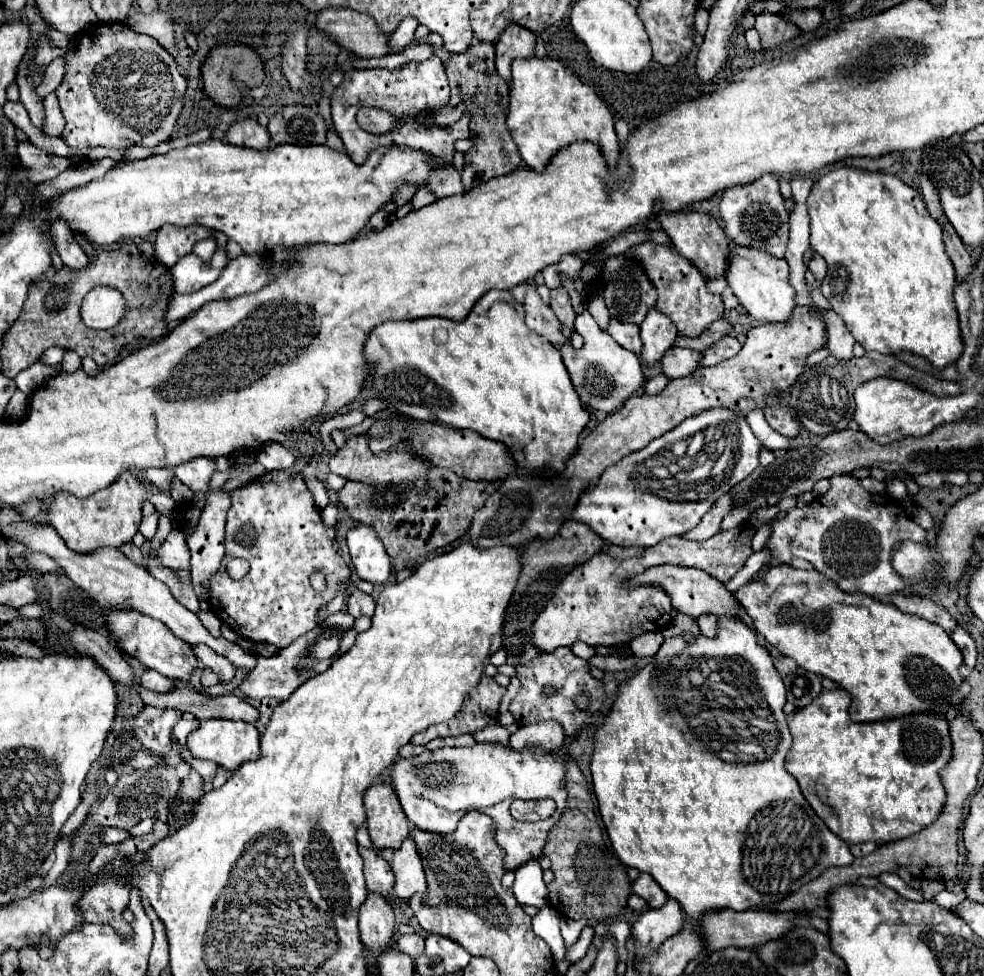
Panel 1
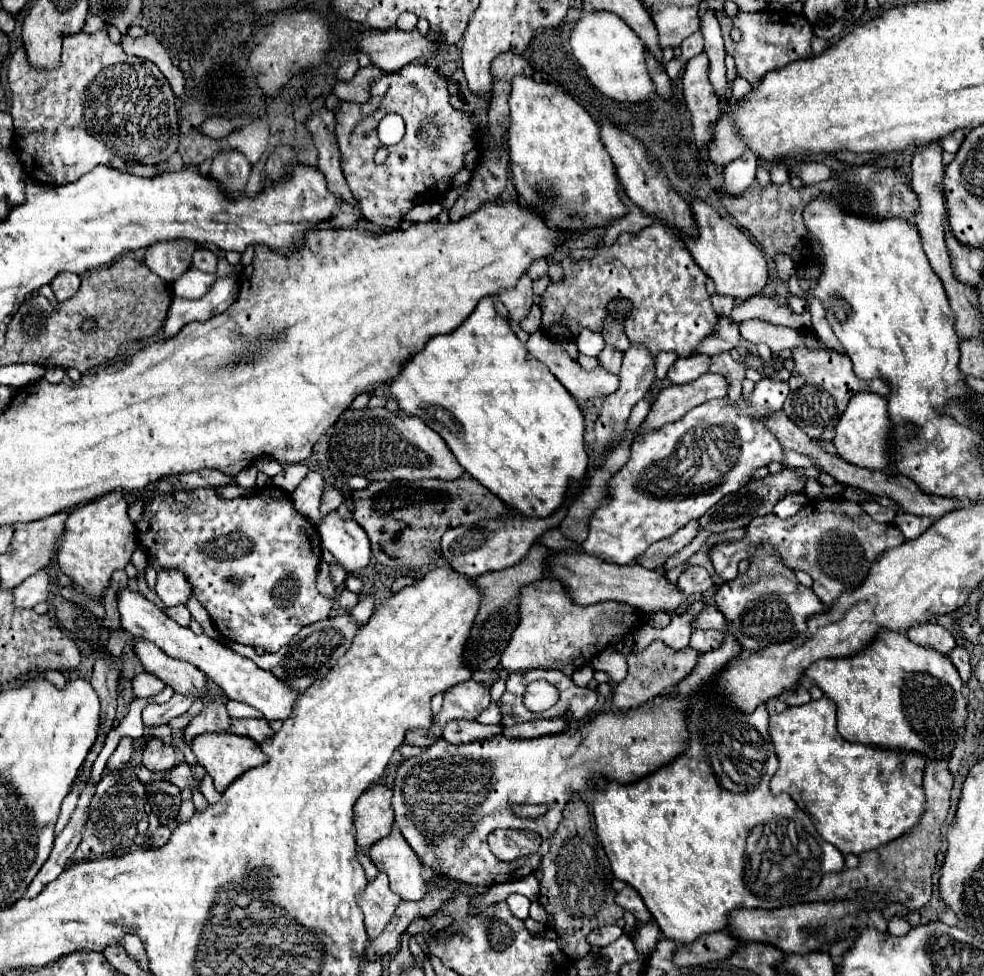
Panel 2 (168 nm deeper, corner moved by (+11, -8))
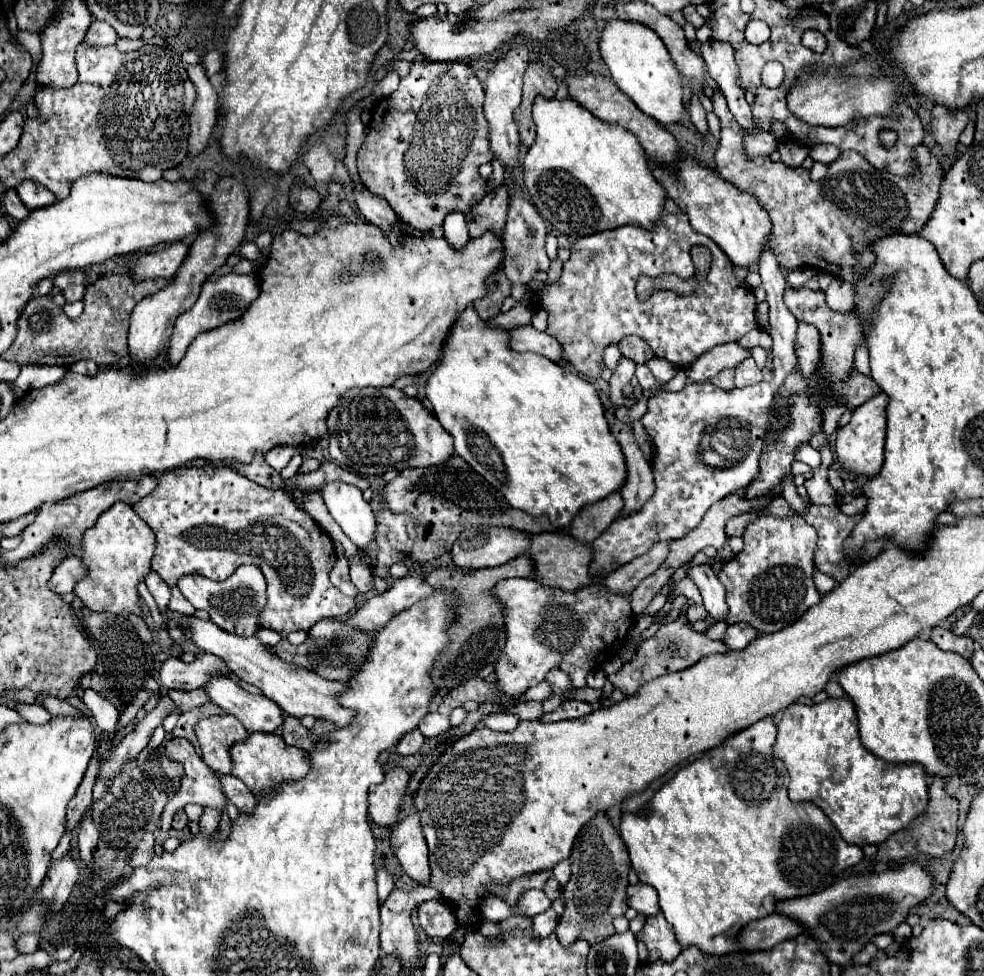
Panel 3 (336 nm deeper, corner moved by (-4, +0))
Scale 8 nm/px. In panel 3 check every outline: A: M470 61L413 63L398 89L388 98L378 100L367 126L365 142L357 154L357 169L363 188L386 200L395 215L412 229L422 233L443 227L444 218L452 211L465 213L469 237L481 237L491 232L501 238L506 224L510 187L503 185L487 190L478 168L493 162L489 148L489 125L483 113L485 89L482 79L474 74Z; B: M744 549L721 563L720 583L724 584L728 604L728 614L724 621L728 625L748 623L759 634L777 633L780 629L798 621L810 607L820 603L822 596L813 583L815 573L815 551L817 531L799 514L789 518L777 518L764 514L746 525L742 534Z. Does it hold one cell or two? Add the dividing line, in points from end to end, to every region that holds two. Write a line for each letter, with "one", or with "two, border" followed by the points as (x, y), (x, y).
A: two, border (489, 190), (477, 203), (474, 203), (464, 212)
B: one

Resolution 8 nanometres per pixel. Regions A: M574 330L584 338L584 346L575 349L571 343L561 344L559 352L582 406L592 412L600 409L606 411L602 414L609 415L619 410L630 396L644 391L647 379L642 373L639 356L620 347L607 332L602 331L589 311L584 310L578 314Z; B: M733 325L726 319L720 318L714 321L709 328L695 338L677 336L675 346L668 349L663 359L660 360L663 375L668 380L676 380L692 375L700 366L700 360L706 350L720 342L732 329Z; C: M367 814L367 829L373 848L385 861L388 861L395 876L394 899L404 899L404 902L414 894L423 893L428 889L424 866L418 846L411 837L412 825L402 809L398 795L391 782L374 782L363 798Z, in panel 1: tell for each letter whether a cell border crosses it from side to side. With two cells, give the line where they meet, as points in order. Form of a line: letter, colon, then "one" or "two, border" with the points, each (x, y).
A: one
B: two, border (675, 346), (692, 348), (702, 354)
C: two, border (410, 836), (408, 835), (396, 847), (382, 847), (376, 850)

